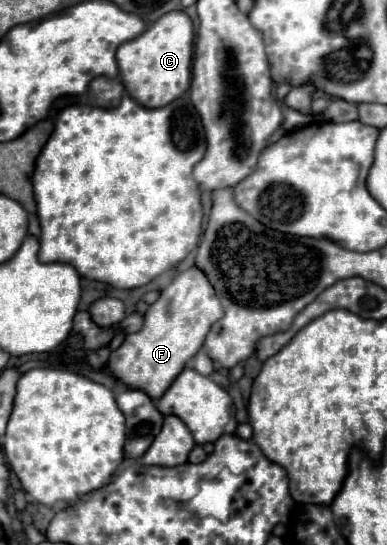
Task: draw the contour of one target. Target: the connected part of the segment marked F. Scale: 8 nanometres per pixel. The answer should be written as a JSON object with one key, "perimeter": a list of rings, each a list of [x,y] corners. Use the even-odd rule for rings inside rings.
{"perimeter":[[[191,266],[179,272],[173,282],[161,290],[159,300],[151,304],[145,314],[143,328],[125,338],[121,348],[111,354],[107,368],[125,386],[141,386],[141,390],[153,394],[153,400],[157,400],[171,386],[173,378],[187,366],[187,362],[199,352],[209,326],[221,320],[221,314],[221,302],[207,274],[199,266]]]}

